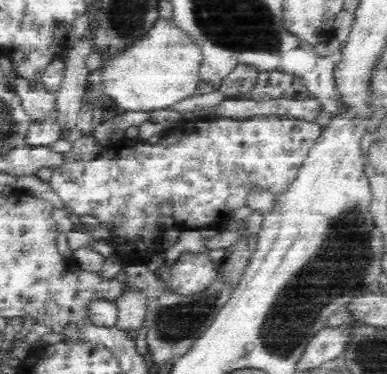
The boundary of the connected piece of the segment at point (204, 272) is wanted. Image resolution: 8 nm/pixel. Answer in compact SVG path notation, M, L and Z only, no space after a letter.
M181 255L171 266L168 290L182 297L198 296L216 282L219 272L220 266L216 266L208 255Z

